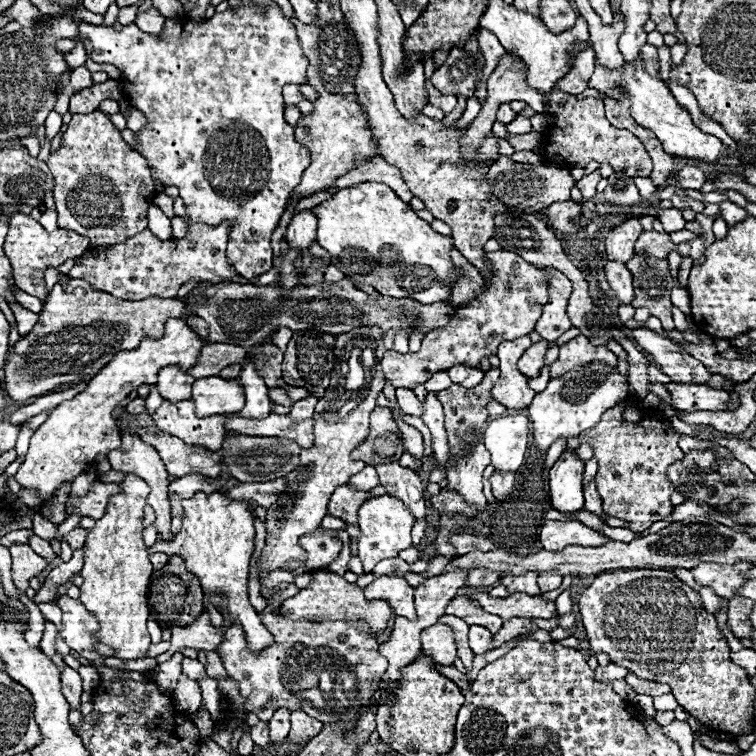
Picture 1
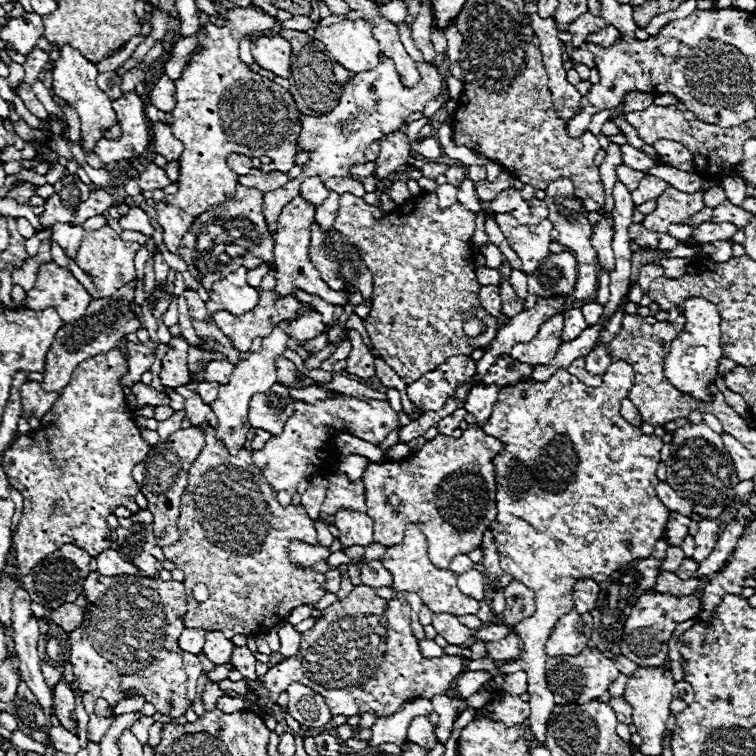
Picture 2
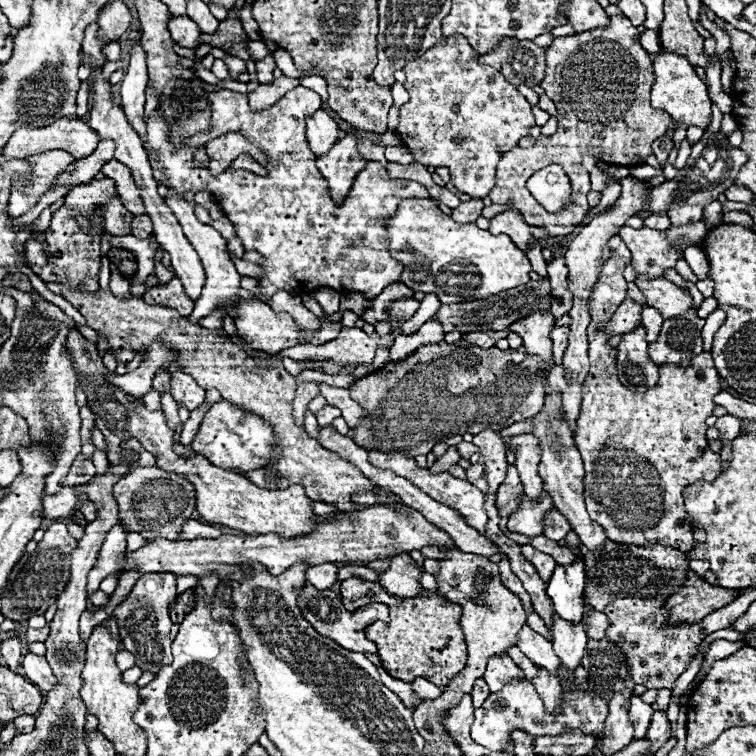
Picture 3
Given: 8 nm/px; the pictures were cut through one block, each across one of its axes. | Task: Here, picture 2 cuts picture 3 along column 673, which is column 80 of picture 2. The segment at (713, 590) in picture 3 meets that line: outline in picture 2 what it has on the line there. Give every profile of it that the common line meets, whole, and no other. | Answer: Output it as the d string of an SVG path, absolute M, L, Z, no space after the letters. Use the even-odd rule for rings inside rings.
M80 596L80 600L68 604L68 606L60 606L56 610L50 610L50 620L56 624L56 626L62 626L66 632L72 632L80 626L82 622L82 616L84 616L84 608L86 608L86 600L84 596Z

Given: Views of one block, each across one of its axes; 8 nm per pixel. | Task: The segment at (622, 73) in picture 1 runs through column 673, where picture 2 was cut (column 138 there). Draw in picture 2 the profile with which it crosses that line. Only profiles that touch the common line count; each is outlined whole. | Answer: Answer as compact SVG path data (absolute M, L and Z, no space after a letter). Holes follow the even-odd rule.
M128 92L112 101L122 137L117 140L100 139L94 152L105 164L140 156L148 146L148 118L144 114L144 100L136 92Z

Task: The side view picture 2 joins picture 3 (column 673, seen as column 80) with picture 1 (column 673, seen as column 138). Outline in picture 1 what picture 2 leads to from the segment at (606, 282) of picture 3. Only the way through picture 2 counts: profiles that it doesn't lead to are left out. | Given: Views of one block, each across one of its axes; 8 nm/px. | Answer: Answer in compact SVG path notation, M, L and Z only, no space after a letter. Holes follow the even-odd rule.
M630 398L630 406L624 400L610 408L594 430L582 434L582 442L594 448L598 460L596 488L604 502L604 512L626 520L632 532L646 532L654 522L664 520L674 510L670 504L674 486L666 478L666 468L684 456L678 448L678 436L662 412L658 416L656 410L642 408L634 398Z

